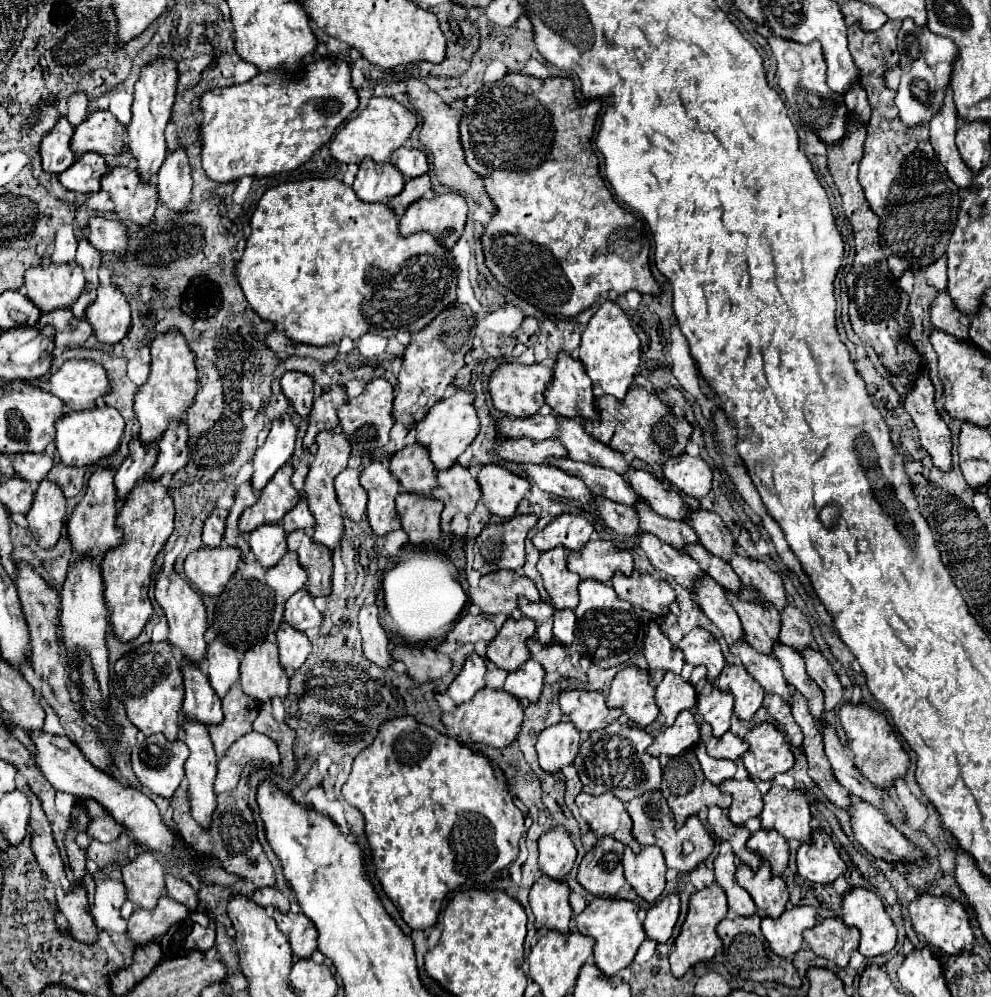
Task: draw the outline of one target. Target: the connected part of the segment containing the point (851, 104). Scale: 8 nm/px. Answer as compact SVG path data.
M854 82L854 84L846 90L846 94L844 94L844 104L846 104L846 108L850 110L850 114L860 116L862 124L868 124L870 104L868 104L868 98L866 98L864 88L862 88L858 82Z

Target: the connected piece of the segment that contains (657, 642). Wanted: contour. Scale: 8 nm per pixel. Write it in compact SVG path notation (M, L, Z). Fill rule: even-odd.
M650 620L648 624L648 634L644 640L644 656L648 660L648 672L654 684L660 684L666 672L674 674L682 672L684 666L682 652L672 648L670 640L664 636L664 632L654 620Z

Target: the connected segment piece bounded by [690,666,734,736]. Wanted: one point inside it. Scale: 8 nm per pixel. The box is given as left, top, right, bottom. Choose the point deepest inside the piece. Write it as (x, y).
(715, 706)

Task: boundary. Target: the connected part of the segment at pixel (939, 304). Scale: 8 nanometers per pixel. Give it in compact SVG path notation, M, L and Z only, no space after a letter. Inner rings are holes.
M940 290L936 292L936 298L930 306L930 314L932 314L932 326L952 334L958 340L968 342L968 324L970 324L970 316L958 312L956 304L950 300L948 290Z

